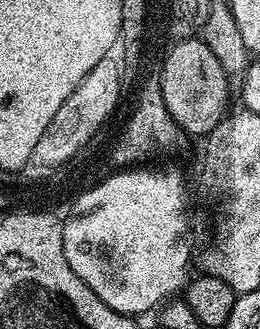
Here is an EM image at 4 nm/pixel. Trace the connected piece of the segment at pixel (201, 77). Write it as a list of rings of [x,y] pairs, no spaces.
[[[190,38],[175,45],[173,56],[162,68],[161,80],[163,101],[183,133],[204,138],[225,119],[231,77],[219,66],[219,58],[211,54],[204,39]]]

